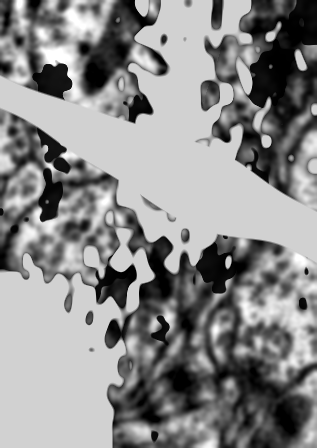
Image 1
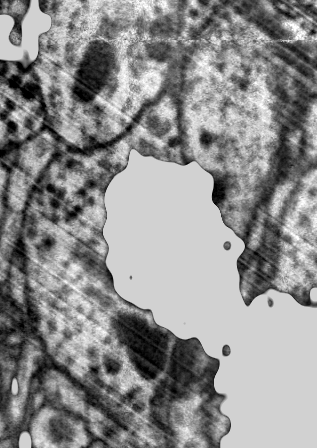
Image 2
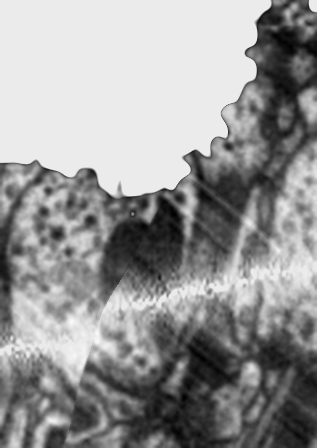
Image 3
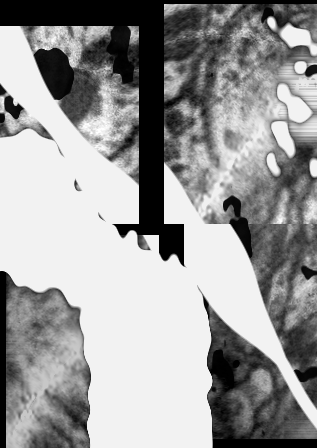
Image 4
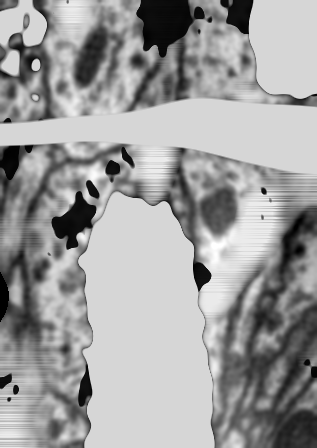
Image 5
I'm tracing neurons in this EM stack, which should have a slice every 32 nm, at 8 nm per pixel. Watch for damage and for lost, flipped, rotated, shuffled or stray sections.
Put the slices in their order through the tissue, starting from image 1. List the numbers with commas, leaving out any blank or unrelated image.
1, 3, 4, 2, 5

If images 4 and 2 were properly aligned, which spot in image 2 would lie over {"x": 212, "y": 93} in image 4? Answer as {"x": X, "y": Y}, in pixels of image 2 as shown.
{"x": 188, "y": 97}

